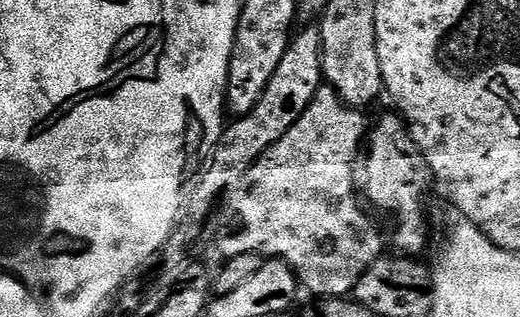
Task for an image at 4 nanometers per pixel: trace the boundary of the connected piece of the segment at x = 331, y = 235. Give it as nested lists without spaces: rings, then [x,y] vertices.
[[[330,85],[317,89],[309,109],[301,113],[293,129],[289,129],[281,141],[252,165],[222,208],[218,220],[219,251],[224,260],[258,251],[288,263],[300,284],[318,297],[347,297],[354,292],[365,269],[385,251],[383,235],[378,225],[363,212],[364,204],[357,194],[357,164],[369,135],[369,119],[367,123],[363,115],[366,114],[360,108],[349,106]]]

